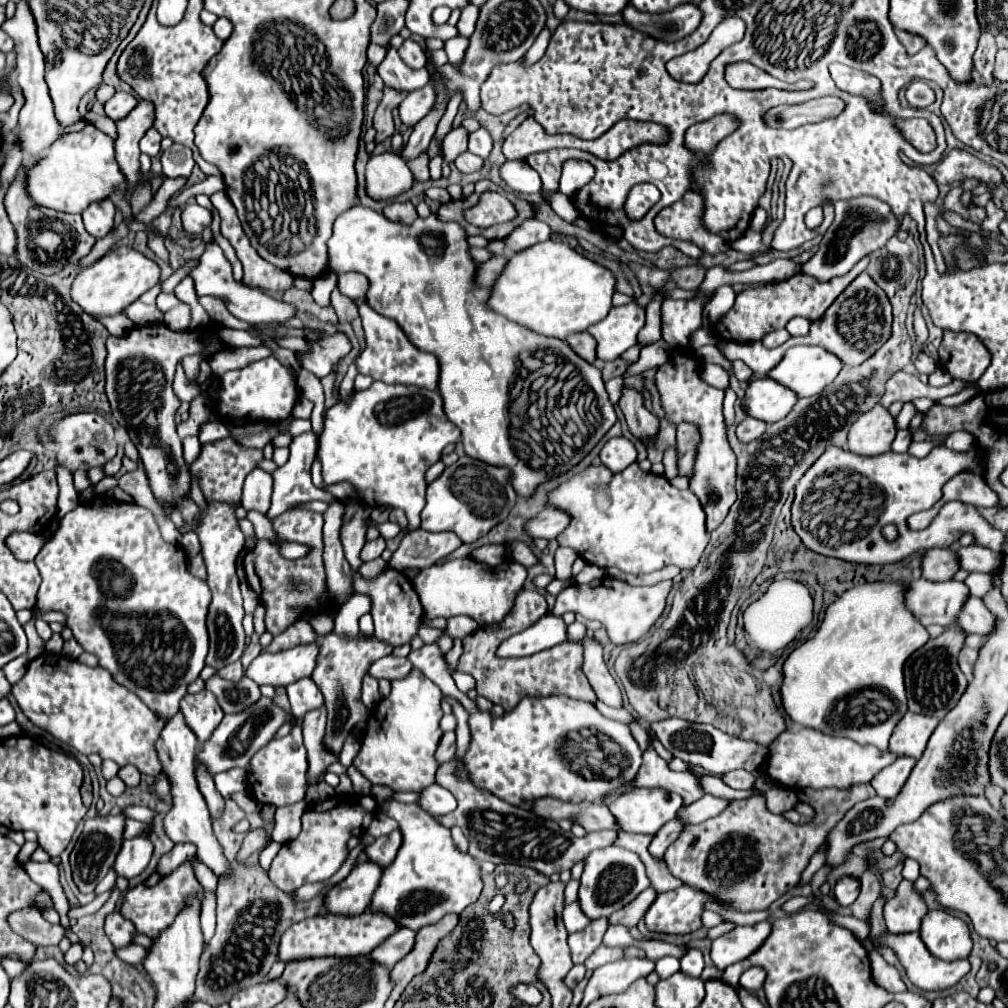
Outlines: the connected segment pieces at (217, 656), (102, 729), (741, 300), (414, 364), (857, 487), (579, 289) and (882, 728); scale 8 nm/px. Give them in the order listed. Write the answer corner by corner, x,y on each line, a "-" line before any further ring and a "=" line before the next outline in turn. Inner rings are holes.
208,501
208,507
202,511
202,523
196,529
200,543
202,543
202,555
208,567
208,585
212,591
212,603
208,611
208,633
210,633
210,653
206,657
208,665
214,665
214,669
222,669
222,661
236,661
240,659
244,651
244,609
242,609
242,595
236,575
236,557
244,549
244,533
238,527
238,519
234,515
232,505
=
44,653
36,657
30,665
26,675
12,685
12,693
24,711
24,715
40,729
52,733
58,741
72,745
84,755
98,753
102,759
112,759
118,763
118,767
134,765
140,773
144,775
160,775
162,773
162,763
158,761
158,751
154,749
154,743
160,737
160,731
168,723
166,719
158,717
136,693
126,689
124,685
116,683
110,671
102,667
86,667
74,659
68,659
64,655
52,655
=
868,257
858,261
852,267
852,271
848,271
846,275
834,277
832,281
826,281
826,283
818,283
814,277
796,273
794,277
790,277
786,281
748,287
736,295
736,305
730,309
730,313
726,313
726,317
720,321
720,325
736,341
760,341
770,331
784,329
792,317
800,315
800,317
806,317
808,321
816,321
834,303
834,299
866,269
866,265
868,265
=
366,303
360,305
360,317
362,317
364,333
366,333
366,347
356,359
358,373
370,375
384,383
404,383
404,385
424,387
432,391
438,387
440,365
436,357
426,351
420,351
416,345
410,345
410,339
406,337
406,333
402,333
402,329
398,329
394,319
374,313
374,309
370,309
370,305
=
830,447
798,481
792,523
808,549
820,555
866,565
896,563
930,547
952,547
952,543
964,533
972,533
982,547
1002,551
1004,533
994,529
978,509
962,501
944,503
928,529
912,531
908,527
908,517
930,509
942,497
944,483
966,469
984,475
986,451
972,449
958,453
948,447
936,447
926,457
918,459
910,453
898,455
892,451
876,457
858,457
850,451
-
888,523
894,523
900,529
900,539
894,543
880,539
880,529
=
542,241
530,249
514,253
498,275
488,307
496,313
512,315
512,321
532,333
566,339
570,333
586,331
604,319
612,307
614,277
608,269
576,253
568,243
=
866,583
866,585
858,585
858,587
852,587
848,589
846,593
842,593
828,609
826,609
826,617
822,621
822,625
818,627
816,635
812,639
808,639
804,645
798,645
790,655
788,659
784,661
784,667
782,667
782,673
784,673
784,679
782,679
782,687
780,687
780,697
782,697
782,705
784,705
784,711
786,715
800,723
802,727
812,727
820,733
826,733
826,735
838,735
838,737
848,737
848,739
856,739
858,743
870,743
882,751
888,751
888,739
896,727
896,723
904,717
906,713
906,693
904,693
904,677
902,677
902,667
904,667
904,661
910,657
910,653
914,653
918,647
922,647
930,635
928,631
914,619
914,615
906,609
904,605
904,599
902,599
902,593
904,593
904,585
900,583

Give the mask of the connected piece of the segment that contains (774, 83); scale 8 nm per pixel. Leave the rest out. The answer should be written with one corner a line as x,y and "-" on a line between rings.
738,61
726,65
726,81
734,89
766,89
766,87
776,87
789,91
801,91
810,87
810,81
798,81
794,84
782,83
776,77
768,75
766,71
758,69
756,65
748,61

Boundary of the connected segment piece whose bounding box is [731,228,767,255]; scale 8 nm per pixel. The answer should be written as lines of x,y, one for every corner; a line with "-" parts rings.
747,229
741,238
731,243
734,250
751,255
755,252
765,252
767,249
762,243
762,236
759,233

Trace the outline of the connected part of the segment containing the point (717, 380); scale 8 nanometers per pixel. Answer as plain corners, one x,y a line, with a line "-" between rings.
713,363
703,364
700,376
706,383
719,389
726,389
730,381
730,373
724,367

